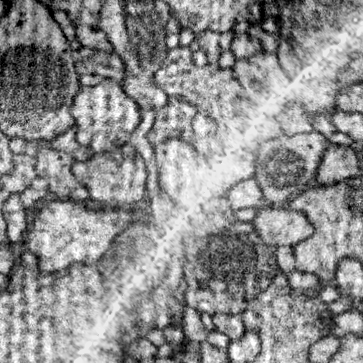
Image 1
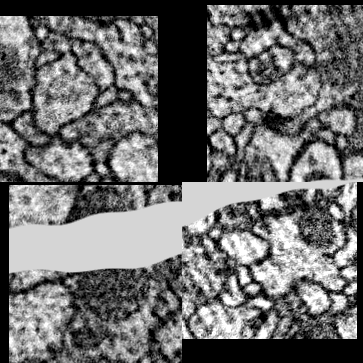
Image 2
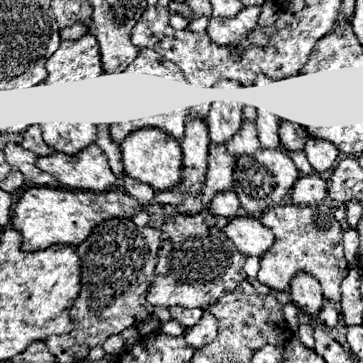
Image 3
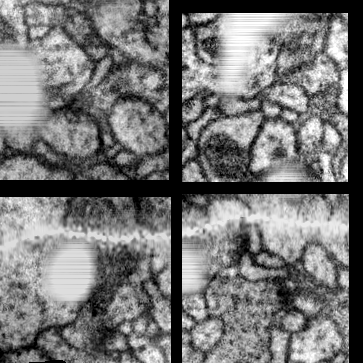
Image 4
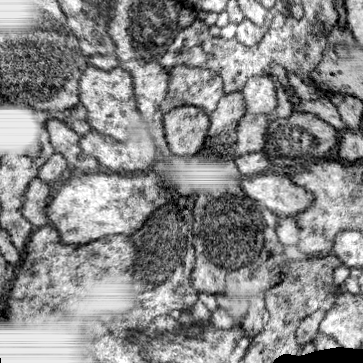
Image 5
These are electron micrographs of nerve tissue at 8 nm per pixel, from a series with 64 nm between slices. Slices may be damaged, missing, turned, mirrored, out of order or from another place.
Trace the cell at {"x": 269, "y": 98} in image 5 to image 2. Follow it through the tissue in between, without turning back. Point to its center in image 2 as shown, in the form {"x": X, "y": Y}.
{"x": 233, "y": 124}

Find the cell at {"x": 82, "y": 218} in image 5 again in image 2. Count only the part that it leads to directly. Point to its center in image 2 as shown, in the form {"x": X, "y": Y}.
{"x": 37, "y": 201}

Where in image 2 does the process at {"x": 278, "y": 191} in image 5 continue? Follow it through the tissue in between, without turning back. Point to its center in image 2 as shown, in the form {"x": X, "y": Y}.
{"x": 247, "y": 249}

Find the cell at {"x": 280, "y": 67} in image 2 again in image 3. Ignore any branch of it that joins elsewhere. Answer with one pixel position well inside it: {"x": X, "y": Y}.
{"x": 226, "y": 32}

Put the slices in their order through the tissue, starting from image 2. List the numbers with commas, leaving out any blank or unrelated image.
2, 4, 1, 3, 5

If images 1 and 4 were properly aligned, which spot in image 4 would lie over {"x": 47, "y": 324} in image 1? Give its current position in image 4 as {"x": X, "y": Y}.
{"x": 31, "y": 301}

